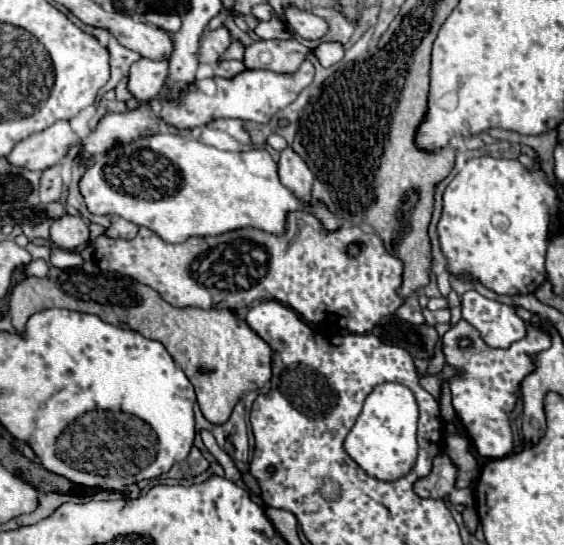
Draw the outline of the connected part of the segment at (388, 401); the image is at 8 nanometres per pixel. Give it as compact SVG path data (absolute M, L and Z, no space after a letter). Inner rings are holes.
M390 382L380 384L366 398L358 420L344 442L346 452L374 478L396 480L404 476L416 460L418 452L416 422L418 422L418 404L414 394L404 394L402 384L390 384Z

